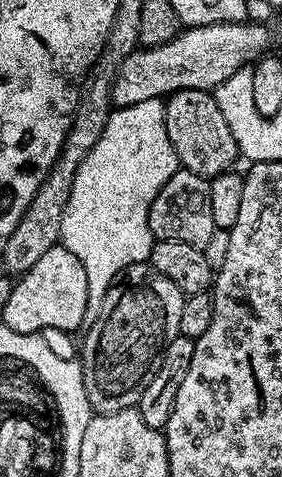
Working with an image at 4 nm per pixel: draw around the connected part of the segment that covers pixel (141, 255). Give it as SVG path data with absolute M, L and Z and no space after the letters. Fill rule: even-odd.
M162 98L149 99L147 101L137 101L135 105L128 107L120 107L112 110L109 121L105 125L105 131L101 133L101 137L97 137L97 143L93 145L93 149L85 157L85 161L81 161L81 169L77 169L77 173L73 177L73 189L69 193L69 205L65 205L65 217L61 217L61 237L60 244L69 249L69 253L73 253L73 257L77 257L77 261L81 261L81 265L85 265L85 281L88 282L89 298L86 302L85 317L83 318L83 327L88 328L97 321L97 316L101 313L101 307L104 304L105 293L111 288L112 284L118 280L123 274L126 267L131 267L135 263L145 263L151 257L151 245L153 236L149 229L149 201L153 197L157 197L157 193L161 189L161 185L165 185L165 181L169 181L169 177L173 177L175 171L180 170L179 158L173 149L173 145L169 141L169 133L165 133L165 113L163 112L164 100ZM119 199L123 203L140 203L140 207L119 207Z

